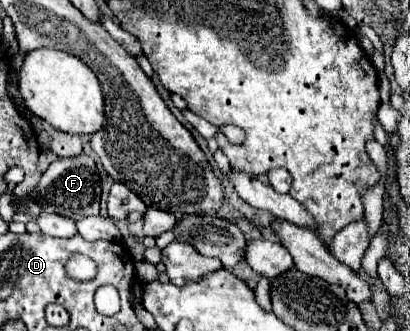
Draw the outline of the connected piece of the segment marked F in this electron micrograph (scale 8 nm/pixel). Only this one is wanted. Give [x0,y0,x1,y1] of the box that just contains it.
[27,154,101,220]

